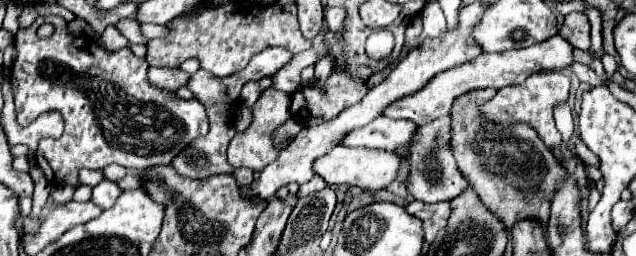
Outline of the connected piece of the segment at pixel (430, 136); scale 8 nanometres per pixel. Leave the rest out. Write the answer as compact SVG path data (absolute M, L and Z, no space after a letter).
M436 118L428 122L426 126L420 126L420 138L408 150L394 150L400 154L400 158L410 162L410 172L406 178L408 192L414 196L414 200L420 202L442 202L442 200L452 200L458 194L464 192L468 182L464 182L464 176L460 174L456 160L452 158L452 144L450 144L450 118Z

